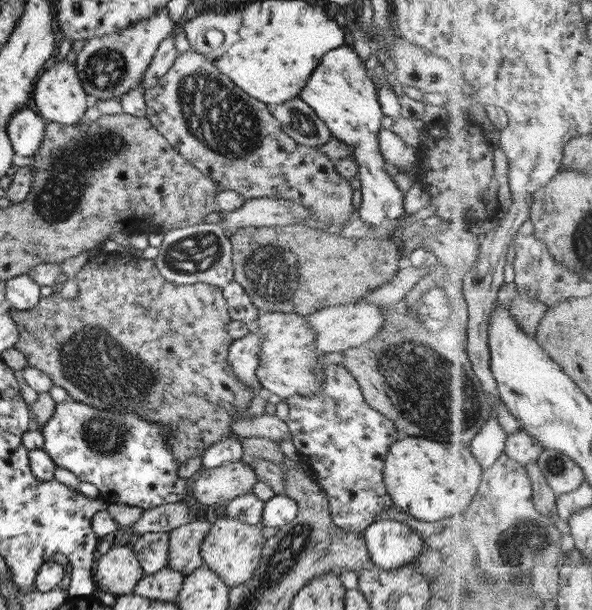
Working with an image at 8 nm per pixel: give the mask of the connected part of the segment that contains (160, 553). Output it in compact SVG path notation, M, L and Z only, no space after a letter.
M165 532L139 534L132 546L132 553L143 575L153 574L168 567L168 535Z

